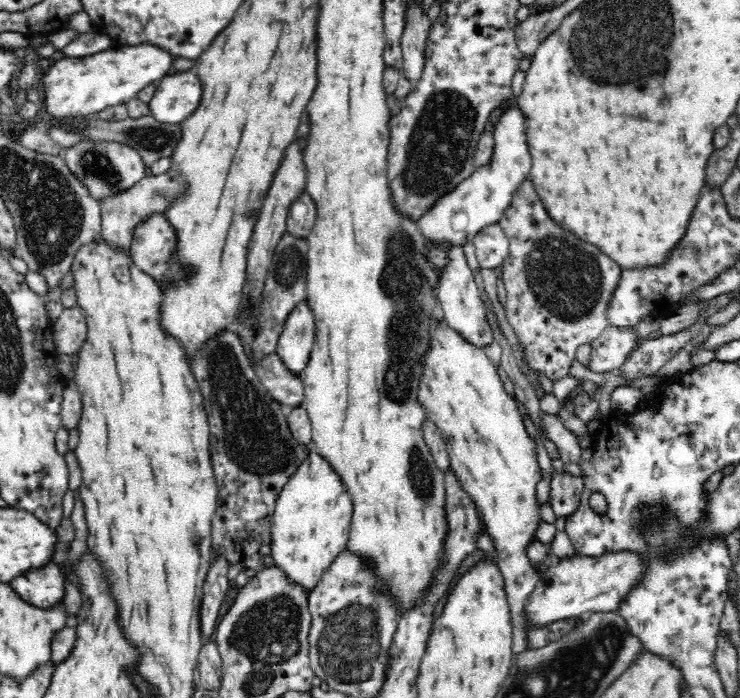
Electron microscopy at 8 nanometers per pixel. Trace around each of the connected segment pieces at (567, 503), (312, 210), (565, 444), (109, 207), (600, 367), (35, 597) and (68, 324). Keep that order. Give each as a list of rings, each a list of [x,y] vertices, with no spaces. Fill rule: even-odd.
[[[570,473],[554,474],[550,482],[549,503],[556,518],[567,517],[580,506],[583,478]]]
[[[304,189],[290,203],[287,214],[287,232],[297,238],[304,238],[310,235],[312,227],[315,226],[317,208],[314,199]]]
[[[540,412],[540,418],[546,426],[546,436],[556,444],[562,462],[578,464],[579,460],[582,459],[583,449],[580,447],[576,435],[564,427],[564,423],[560,421],[558,415],[546,416]]]
[[[173,165],[164,174],[145,174],[138,182],[127,189],[100,197],[101,234],[113,245],[130,247],[136,230],[154,214],[165,215],[175,205],[174,202],[190,189],[186,175]]]
[[[642,318],[635,327],[609,325],[591,342],[588,369],[596,373],[619,372],[648,334],[660,328],[662,318]]]
[[[52,562],[38,570],[28,570],[10,583],[26,602],[39,610],[47,610],[63,604],[66,594],[64,582],[60,568]]]
[[[78,306],[64,309],[50,329],[56,353],[73,356],[80,352],[86,338],[85,316]]]

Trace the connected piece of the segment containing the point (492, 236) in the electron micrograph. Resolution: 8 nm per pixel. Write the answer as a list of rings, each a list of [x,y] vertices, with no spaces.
[[[498,224],[488,226],[474,239],[475,256],[480,268],[501,266],[509,254],[509,241],[502,227]]]

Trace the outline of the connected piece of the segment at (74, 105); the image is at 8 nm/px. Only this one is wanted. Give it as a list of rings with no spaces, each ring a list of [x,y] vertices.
[[[124,46],[124,48],[114,47],[114,50],[108,49],[88,56],[88,58],[64,57],[56,60],[52,65],[45,65],[44,74],[42,74],[40,92],[46,106],[46,112],[60,120],[65,118],[67,122],[74,123],[82,118],[93,117],[105,108],[125,105],[132,100],[148,82],[164,78],[172,66],[173,57],[166,54],[163,50],[156,50],[154,46]]]

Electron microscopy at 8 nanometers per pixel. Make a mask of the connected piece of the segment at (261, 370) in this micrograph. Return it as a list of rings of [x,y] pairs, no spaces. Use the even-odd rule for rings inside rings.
[[[277,352],[261,361],[254,370],[272,400],[290,408],[302,405],[305,396],[302,377],[288,370]]]

